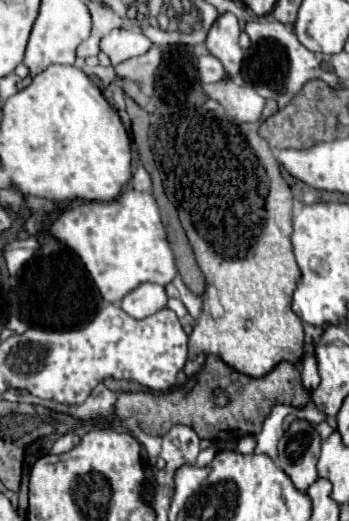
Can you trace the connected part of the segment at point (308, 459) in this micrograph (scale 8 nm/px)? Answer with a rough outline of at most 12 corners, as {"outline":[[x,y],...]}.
{"outline":[[296,419],[276,465],[306,491],[316,479],[320,433]]}

